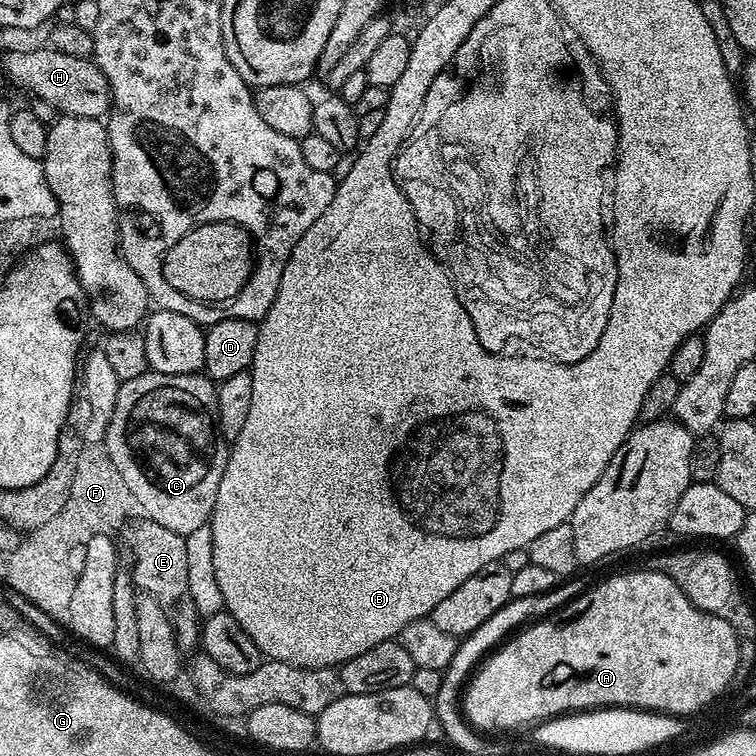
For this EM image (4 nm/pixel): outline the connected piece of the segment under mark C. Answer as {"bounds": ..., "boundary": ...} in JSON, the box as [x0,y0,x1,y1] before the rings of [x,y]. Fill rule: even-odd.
{"bounds":[102,370,230,536],"boundary":[[[144,370],[141,376],[132,376],[121,383],[116,401],[114,402],[114,418],[110,418],[108,433],[104,435],[102,445],[108,451],[110,461],[118,468],[124,481],[130,486],[131,493],[137,499],[139,511],[147,519],[158,522],[158,526],[166,526],[166,530],[174,530],[179,536],[189,536],[194,530],[205,527],[211,521],[214,510],[214,498],[218,494],[218,482],[222,482],[222,474],[226,470],[226,462],[230,451],[229,445],[218,435],[216,411],[218,410],[218,398],[216,397],[217,385],[209,380],[207,375],[191,372],[190,374],[162,374]]]}

